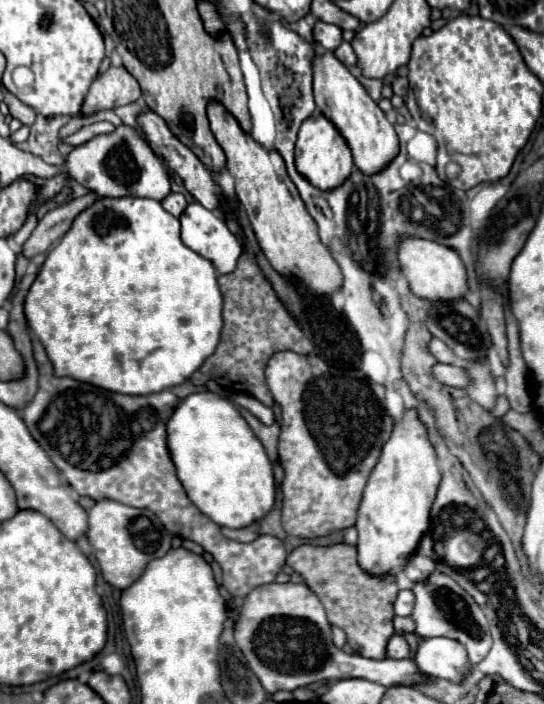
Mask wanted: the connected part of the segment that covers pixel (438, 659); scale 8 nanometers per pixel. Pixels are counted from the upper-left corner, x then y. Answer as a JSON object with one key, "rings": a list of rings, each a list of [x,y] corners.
{"rings":[[[419,638],[413,662],[419,672],[451,682],[461,682],[469,672],[465,648],[451,638]]]}

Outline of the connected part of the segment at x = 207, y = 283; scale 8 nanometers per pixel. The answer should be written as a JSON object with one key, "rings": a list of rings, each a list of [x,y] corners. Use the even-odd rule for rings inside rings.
{"rings":[[[133,196],[101,198],[91,208],[87,208],[75,218],[71,230],[47,254],[35,282],[31,284],[25,296],[27,324],[33,330],[33,334],[39,336],[41,344],[45,346],[47,356],[53,362],[55,376],[69,376],[69,378],[93,384],[97,388],[121,392],[121,394],[153,394],[153,392],[161,392],[165,388],[171,388],[171,386],[177,386],[189,380],[191,374],[205,362],[205,358],[209,358],[215,352],[219,344],[221,328],[223,328],[223,316],[221,316],[223,298],[217,286],[217,272],[209,260],[201,258],[197,252],[193,252],[181,242],[179,228],[181,228],[179,220],[173,218],[169,212],[165,212],[161,202],[151,200],[151,198],[133,198]]]}

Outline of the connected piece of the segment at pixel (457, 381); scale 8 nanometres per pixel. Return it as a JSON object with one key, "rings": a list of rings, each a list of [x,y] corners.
{"rings":[[[435,364],[431,368],[433,376],[447,386],[457,386],[457,388],[465,388],[469,384],[469,374],[465,372],[465,368],[461,366],[449,366],[449,364]]]}

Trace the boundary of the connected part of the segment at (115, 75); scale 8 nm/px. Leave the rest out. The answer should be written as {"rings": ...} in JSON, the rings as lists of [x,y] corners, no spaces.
{"rings":[[[111,66],[91,84],[83,104],[83,114],[89,116],[99,110],[125,106],[139,98],[141,98],[141,88],[137,80],[123,66]]]}

